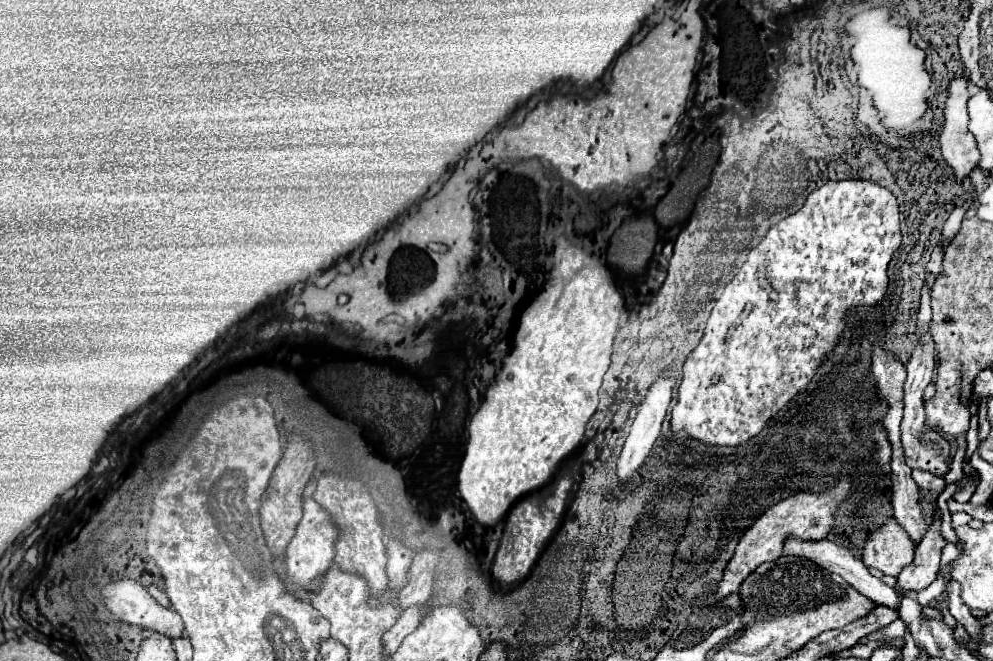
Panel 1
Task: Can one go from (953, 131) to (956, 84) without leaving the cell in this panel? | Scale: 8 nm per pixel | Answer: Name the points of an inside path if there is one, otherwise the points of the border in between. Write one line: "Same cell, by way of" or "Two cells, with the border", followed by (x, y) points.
Same cell, by way of (956, 108)

